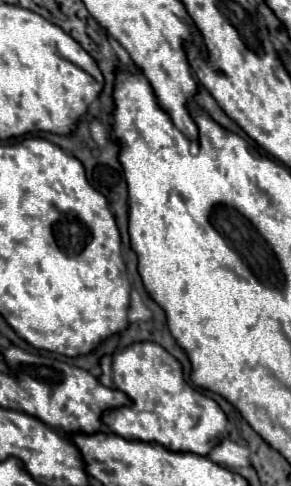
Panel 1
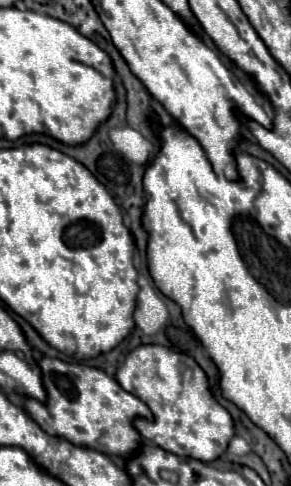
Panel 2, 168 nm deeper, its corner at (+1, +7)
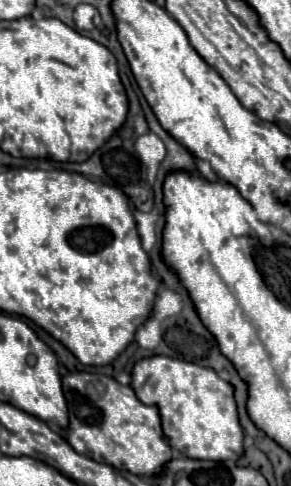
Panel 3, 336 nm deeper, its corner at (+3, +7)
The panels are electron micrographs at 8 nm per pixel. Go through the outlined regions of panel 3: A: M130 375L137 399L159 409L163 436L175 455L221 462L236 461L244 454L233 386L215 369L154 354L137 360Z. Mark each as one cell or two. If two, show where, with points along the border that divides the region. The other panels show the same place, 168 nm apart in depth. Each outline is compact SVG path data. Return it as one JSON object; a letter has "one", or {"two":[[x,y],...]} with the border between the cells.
{"A":"one"}

